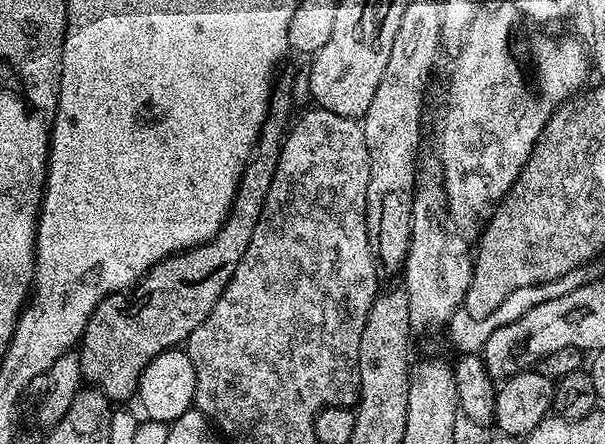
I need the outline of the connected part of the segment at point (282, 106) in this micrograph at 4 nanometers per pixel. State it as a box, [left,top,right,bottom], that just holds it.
[79,78,294,404]

